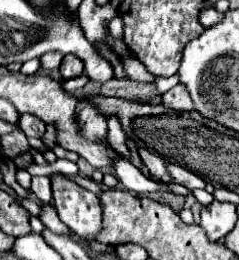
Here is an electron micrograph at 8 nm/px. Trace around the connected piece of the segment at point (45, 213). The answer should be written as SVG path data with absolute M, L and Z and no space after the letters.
M44 204L44 206L42 206L40 220L44 222L44 226L46 226L48 230L54 230L56 234L70 234L70 228L68 228L64 222L60 222L60 218L58 218L58 214L56 214L56 208L54 208L52 204Z

